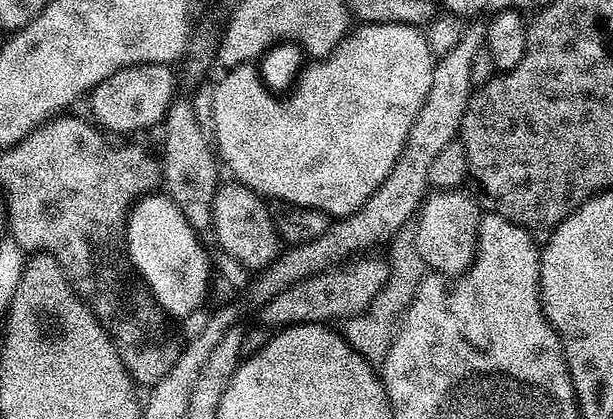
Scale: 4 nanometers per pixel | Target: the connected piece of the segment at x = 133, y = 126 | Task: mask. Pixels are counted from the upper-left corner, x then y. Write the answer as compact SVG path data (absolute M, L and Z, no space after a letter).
M135 64L110 74L110 78L106 78L90 93L91 119L108 134L144 132L155 124L156 127L163 125L168 108L178 96L176 76L172 71L166 64Z

